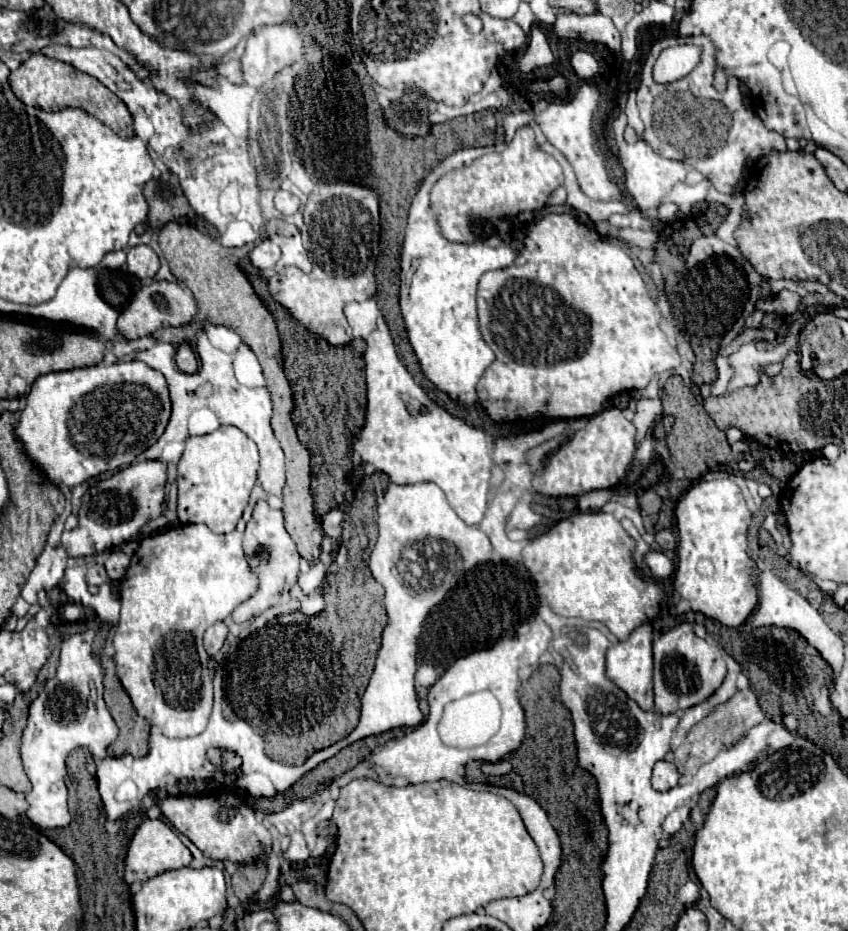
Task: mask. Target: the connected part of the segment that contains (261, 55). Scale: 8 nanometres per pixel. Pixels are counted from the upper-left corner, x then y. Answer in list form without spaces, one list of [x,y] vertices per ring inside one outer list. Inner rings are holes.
[[[277,24],[277,26],[263,26],[253,32],[247,40],[245,54],[241,58],[241,76],[243,82],[249,86],[263,86],[265,82],[273,80],[285,66],[293,66],[305,50],[305,40],[295,24]]]

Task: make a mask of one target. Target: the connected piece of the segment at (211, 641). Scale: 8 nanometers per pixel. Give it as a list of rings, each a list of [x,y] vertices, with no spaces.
[[[215,622],[211,628],[207,628],[205,650],[207,650],[209,656],[215,656],[223,648],[223,644],[227,640],[227,634],[229,634],[229,628],[223,622]]]

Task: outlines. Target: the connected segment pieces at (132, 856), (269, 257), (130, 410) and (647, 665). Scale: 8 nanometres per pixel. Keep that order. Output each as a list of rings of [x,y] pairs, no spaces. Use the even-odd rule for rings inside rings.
[[[143,820],[141,826],[137,828],[135,836],[131,838],[131,844],[127,848],[125,856],[125,882],[135,884],[135,882],[145,882],[161,872],[167,870],[177,870],[183,866],[189,866],[193,860],[191,852],[187,850],[185,844],[181,844],[179,836],[163,822],[163,820]]]
[[[269,238],[267,240],[263,240],[263,242],[259,242],[253,250],[251,250],[251,264],[253,266],[257,266],[257,268],[261,268],[261,270],[267,270],[267,268],[273,268],[277,262],[279,262],[279,258],[281,258],[281,250],[279,250],[279,246],[277,244],[273,244]]]
[[[141,360],[117,362],[111,366],[95,364],[67,372],[51,372],[37,378],[27,394],[25,410],[17,424],[17,438],[29,446],[29,454],[45,466],[45,474],[57,486],[77,486],[101,472],[113,472],[129,466],[141,452],[151,448],[163,434],[171,418],[171,398],[167,380]]]
[[[651,624],[639,626],[637,630],[633,630],[633,634],[625,642],[619,642],[611,646],[611,650],[607,650],[609,678],[613,678],[613,682],[617,682],[617,686],[621,686],[621,690],[625,690],[629,698],[633,698],[643,710],[653,710],[653,640],[651,640],[651,634],[653,634]]]

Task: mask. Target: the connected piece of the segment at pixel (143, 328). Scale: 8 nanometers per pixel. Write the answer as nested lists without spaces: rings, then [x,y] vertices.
[[[153,280],[153,284],[143,286],[135,294],[133,302],[129,304],[129,308],[119,316],[117,328],[119,328],[119,332],[127,340],[135,340],[135,338],[147,336],[147,334],[151,334],[151,332],[155,332],[157,328],[163,328],[163,326],[187,326],[187,324],[193,322],[193,318],[197,316],[197,312],[199,312],[197,300],[179,282]]]

